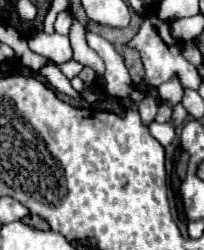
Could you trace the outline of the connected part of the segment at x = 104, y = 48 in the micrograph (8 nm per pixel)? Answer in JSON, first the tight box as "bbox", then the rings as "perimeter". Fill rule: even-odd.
{"bbox":[86,31,134,99],"perimeter":[[[86,31],[86,40],[105,63],[107,93],[120,99],[128,97],[134,87],[124,59],[119,56],[113,45],[99,34]]]}

